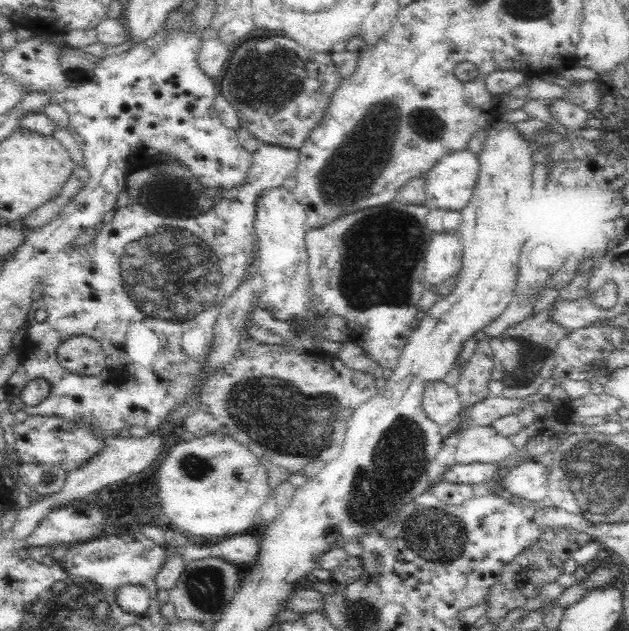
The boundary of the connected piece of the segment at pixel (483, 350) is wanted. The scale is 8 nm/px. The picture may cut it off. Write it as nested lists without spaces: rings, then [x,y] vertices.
[[[485,336],[477,337],[474,354],[460,371],[460,381],[455,385],[461,397],[461,413],[464,413],[476,401],[482,401],[489,396],[486,385],[490,381],[490,373],[493,369],[492,356],[489,339]]]

